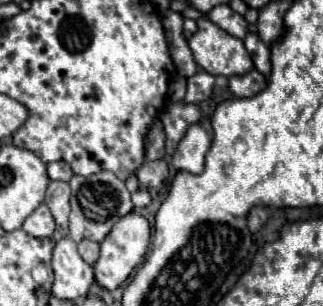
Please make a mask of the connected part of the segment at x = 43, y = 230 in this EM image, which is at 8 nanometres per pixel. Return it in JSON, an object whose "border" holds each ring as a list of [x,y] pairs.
{"border":[[[46,203],[38,205],[36,211],[24,221],[22,229],[32,235],[32,237],[50,237],[54,233],[54,217],[50,213],[50,209],[46,207]]]}

